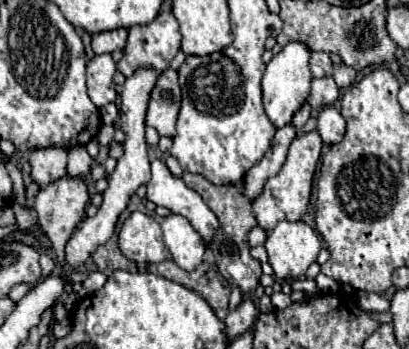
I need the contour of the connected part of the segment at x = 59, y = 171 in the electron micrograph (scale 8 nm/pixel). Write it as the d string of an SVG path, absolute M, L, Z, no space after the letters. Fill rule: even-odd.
M52 147L46 151L32 151L30 165L32 165L32 181L40 187L50 185L56 179L66 175L66 157L68 153L60 147Z

